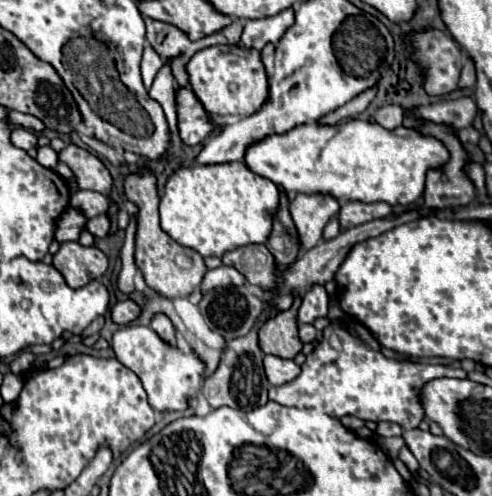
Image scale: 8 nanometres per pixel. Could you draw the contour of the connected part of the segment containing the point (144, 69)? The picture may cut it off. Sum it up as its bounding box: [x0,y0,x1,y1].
[141,45,163,89]

